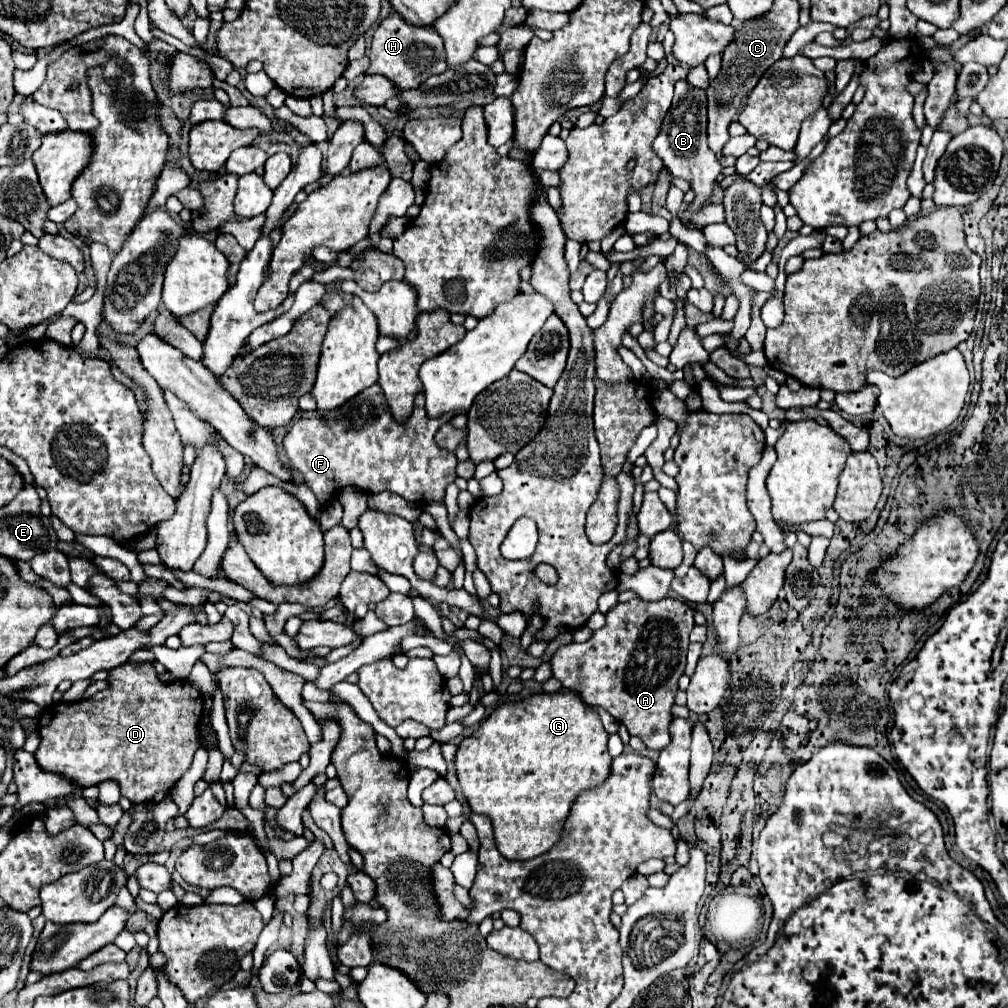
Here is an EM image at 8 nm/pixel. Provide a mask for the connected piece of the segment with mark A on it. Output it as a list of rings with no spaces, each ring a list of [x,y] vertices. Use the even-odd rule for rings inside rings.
[[[632,598],[628,602],[616,604],[612,610],[606,612],[606,624],[594,630],[586,642],[566,644],[554,652],[550,660],[552,674],[562,682],[566,690],[580,694],[580,698],[586,704],[602,706],[620,724],[624,724],[630,734],[640,736],[650,750],[662,750],[670,742],[668,734],[668,726],[672,722],[670,708],[674,706],[678,678],[684,674],[686,650],[690,644],[688,636],[694,626],[694,614],[696,614],[694,608],[676,598],[662,598],[656,602]]]

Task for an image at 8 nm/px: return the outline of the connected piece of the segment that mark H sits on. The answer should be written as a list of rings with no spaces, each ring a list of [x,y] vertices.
[[[390,12],[376,28],[370,46],[370,62],[372,64],[368,68],[368,74],[386,76],[392,84],[396,84],[398,90],[418,88],[428,76],[446,70],[444,44],[438,32],[432,26],[426,28],[410,26],[404,22],[404,18],[398,12]]]

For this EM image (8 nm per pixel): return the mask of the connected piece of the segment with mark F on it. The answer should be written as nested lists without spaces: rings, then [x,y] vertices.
[[[378,384],[366,388],[360,392],[360,396],[354,396],[348,400],[346,406],[336,408],[334,412],[326,412],[326,416],[318,416],[316,410],[304,412],[302,418],[290,428],[290,432],[284,436],[284,452],[288,456],[288,468],[298,472],[304,480],[304,484],[316,494],[320,506],[326,506],[330,500],[336,498],[336,494],[342,488],[358,488],[366,494],[378,494],[378,492],[396,492],[406,500],[412,500],[416,504],[428,504],[428,502],[442,502],[444,490],[448,484],[456,478],[456,456],[438,448],[434,442],[434,432],[446,424],[454,414],[446,414],[442,418],[428,418],[424,410],[422,394],[416,396],[414,412],[406,422],[398,422],[384,398],[384,392]]]

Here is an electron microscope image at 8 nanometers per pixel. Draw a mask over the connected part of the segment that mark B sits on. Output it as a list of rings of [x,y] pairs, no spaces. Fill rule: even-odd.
[[[680,80],[676,84],[674,102],[672,102],[670,110],[680,110],[680,116],[672,114],[672,112],[666,114],[658,136],[652,140],[652,148],[672,174],[680,174],[684,180],[690,182],[690,190],[696,194],[696,198],[688,204],[688,210],[680,218],[682,224],[690,228],[692,216],[696,212],[700,212],[706,206],[706,202],[710,202],[714,186],[716,186],[716,178],[718,178],[722,166],[718,164],[714,152],[708,146],[708,140],[706,140],[706,92],[698,90],[698,88],[690,88],[684,80]],[[684,100],[694,100],[694,104],[686,104]]]

